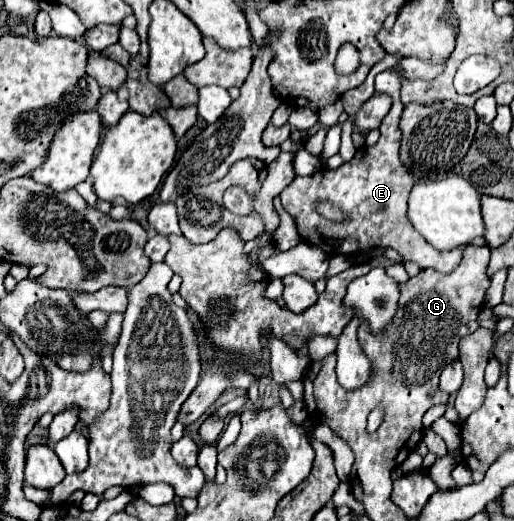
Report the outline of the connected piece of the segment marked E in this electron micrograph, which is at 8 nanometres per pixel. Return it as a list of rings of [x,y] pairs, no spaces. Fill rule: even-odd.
[[[403,58],[399,60],[393,68],[377,74],[375,78],[375,92],[389,92],[389,96],[393,96],[393,106],[389,110],[389,114],[383,118],[379,128],[391,128],[391,132],[383,132],[381,130],[381,138],[377,142],[377,152],[373,148],[359,148],[353,156],[351,162],[345,162],[341,168],[337,170],[319,170],[313,176],[297,176],[281,194],[281,206],[285,208],[285,212],[291,214],[291,218],[295,220],[297,232],[301,236],[303,242],[307,244],[315,244],[325,252],[325,242],[327,246],[331,246],[329,240],[333,242],[345,242],[351,240],[357,246],[333,246],[333,250],[337,250],[335,254],[343,254],[343,256],[355,256],[359,254],[359,250],[371,250],[377,246],[387,246],[397,250],[403,256],[403,262],[411,261],[417,263],[421,268],[435,268],[439,272],[451,272],[463,254],[463,248],[453,248],[453,250],[437,250],[433,248],[427,240],[423,240],[423,236],[419,236],[411,224],[407,224],[405,212],[407,212],[407,192],[411,190],[411,184],[415,184],[415,178],[411,172],[407,172],[407,168],[403,166],[403,162],[399,160],[399,142],[401,142],[401,132],[399,132],[399,120],[403,114],[403,102],[399,96],[401,90],[401,78],[407,80],[415,80],[415,78],[435,78],[445,64],[423,64],[415,58]],[[319,198],[327,198],[331,202],[335,202],[347,216],[349,222],[347,224],[331,224],[325,218],[321,218],[315,210],[313,210],[313,202]]]

